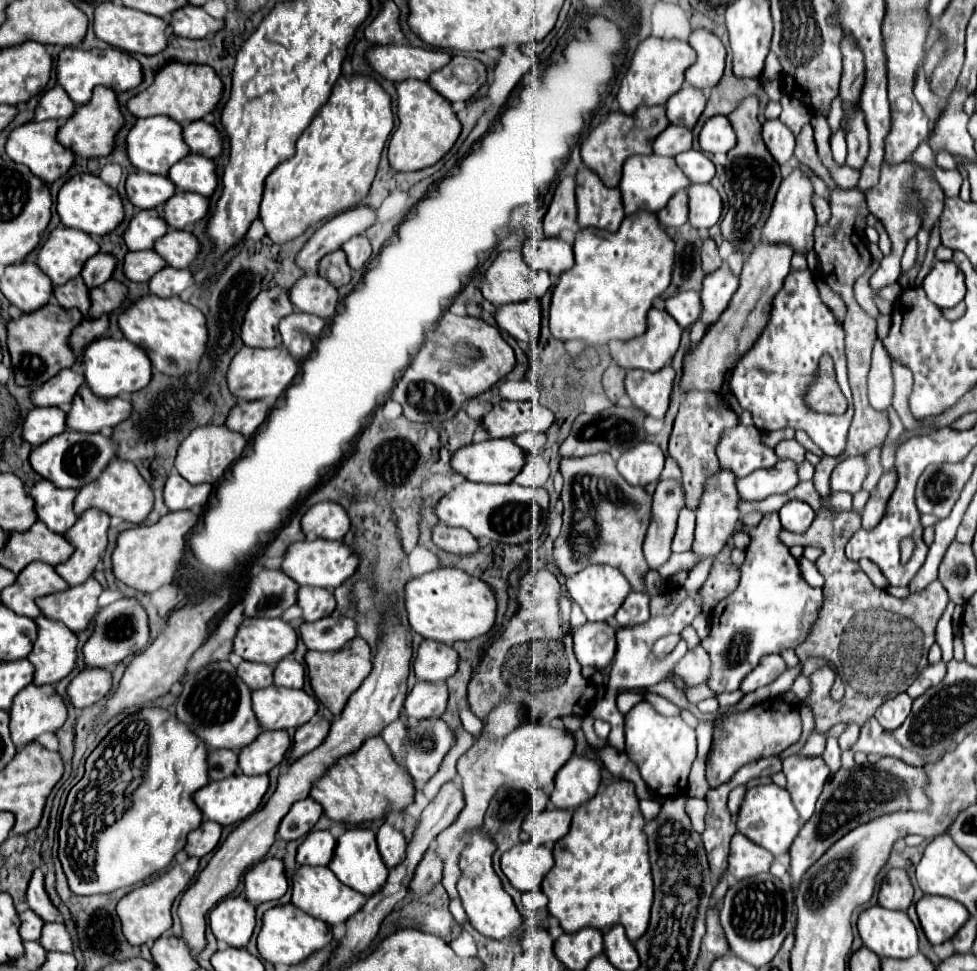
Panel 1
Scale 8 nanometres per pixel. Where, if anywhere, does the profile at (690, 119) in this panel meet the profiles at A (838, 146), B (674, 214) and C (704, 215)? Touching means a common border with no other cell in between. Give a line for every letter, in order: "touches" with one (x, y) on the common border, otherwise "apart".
A: apart
B: apart
C: apart

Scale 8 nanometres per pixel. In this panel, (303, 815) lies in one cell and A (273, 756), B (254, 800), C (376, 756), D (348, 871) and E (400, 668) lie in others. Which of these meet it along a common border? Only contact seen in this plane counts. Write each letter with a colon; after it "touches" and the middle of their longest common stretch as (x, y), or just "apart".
A: apart
B: apart
C: touches (317, 802)
D: apart
E: touches (287, 812)

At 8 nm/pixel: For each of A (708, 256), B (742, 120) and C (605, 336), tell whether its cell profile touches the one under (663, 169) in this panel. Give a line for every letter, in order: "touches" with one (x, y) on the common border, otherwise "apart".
A: apart
B: apart
C: touches (641, 210)

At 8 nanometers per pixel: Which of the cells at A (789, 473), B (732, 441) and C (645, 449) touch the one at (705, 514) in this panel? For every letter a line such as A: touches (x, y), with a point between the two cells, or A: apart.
A: touches (736, 488)
B: touches (730, 469)
C: apart

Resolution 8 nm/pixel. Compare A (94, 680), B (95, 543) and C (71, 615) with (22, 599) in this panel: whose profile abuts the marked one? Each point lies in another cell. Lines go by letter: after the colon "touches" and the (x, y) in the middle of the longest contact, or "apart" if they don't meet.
A: apart
B: touches (60, 576)
C: touches (45, 595)

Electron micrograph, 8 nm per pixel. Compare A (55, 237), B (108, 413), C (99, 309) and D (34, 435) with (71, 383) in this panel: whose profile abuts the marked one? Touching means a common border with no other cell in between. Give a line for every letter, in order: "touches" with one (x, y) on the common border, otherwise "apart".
A: apart
B: touches (73, 395)
C: apart
D: touches (51, 406)

